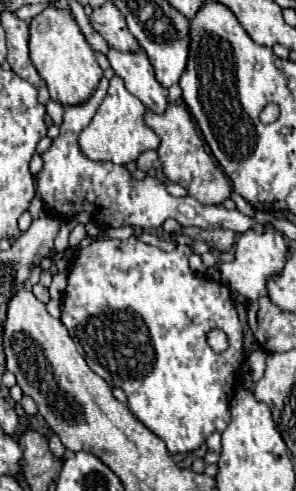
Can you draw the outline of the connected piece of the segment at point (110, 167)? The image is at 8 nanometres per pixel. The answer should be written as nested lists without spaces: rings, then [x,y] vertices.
[[[108,78],[100,80],[100,86],[96,88],[94,96],[78,106],[66,106],[64,108],[64,122],[60,126],[60,136],[52,142],[50,150],[42,154],[44,168],[36,176],[38,194],[42,196],[44,204],[50,208],[50,212],[62,220],[70,220],[80,212],[90,212],[98,226],[132,226],[132,228],[144,228],[144,230],[156,230],[164,224],[168,218],[176,218],[182,226],[198,226],[204,230],[218,230],[228,228],[236,234],[244,234],[248,230],[254,230],[258,234],[266,232],[262,224],[256,222],[256,218],[244,216],[238,210],[226,210],[220,206],[202,206],[192,196],[174,198],[166,192],[164,184],[158,178],[146,176],[144,180],[132,180],[132,176],[126,172],[124,166],[112,164],[112,162],[92,162],[88,160],[78,144],[78,136],[84,130],[84,126],[92,120],[94,112],[98,110],[100,102],[104,100],[108,92]]]

